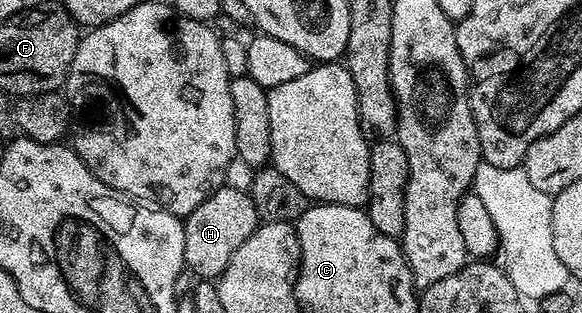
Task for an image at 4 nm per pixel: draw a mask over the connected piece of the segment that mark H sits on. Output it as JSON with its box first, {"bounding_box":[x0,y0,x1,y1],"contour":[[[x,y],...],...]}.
{"bounding_box":[183,186,259,278],"contour":[[[222,186],[215,190],[191,214],[184,217],[185,233],[183,234],[183,254],[185,268],[193,271],[197,278],[217,278],[231,262],[235,250],[251,238],[257,228],[259,217],[255,202],[248,191],[241,188]]]}

